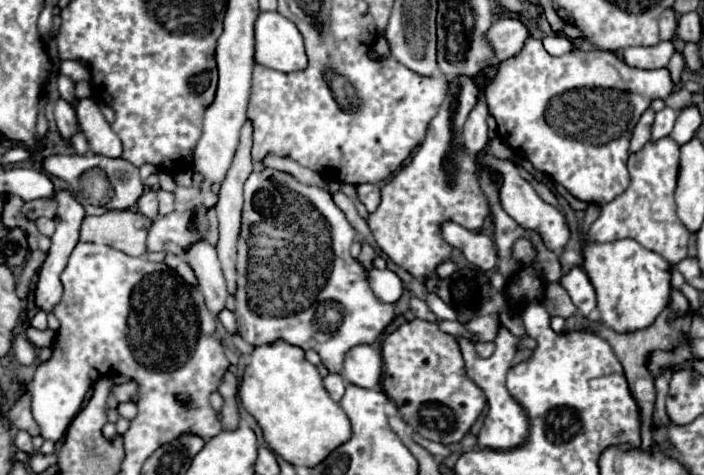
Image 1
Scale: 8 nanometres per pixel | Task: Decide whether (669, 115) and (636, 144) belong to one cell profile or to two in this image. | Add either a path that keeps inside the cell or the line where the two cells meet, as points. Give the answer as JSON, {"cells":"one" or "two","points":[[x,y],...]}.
{"cells":"two","points":[[651,139],[652,125],[656,113]]}

